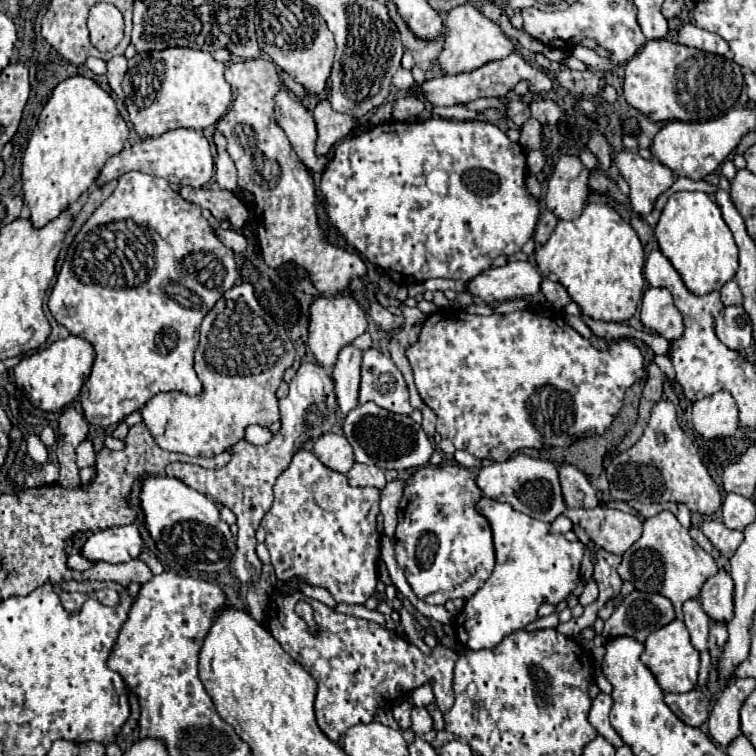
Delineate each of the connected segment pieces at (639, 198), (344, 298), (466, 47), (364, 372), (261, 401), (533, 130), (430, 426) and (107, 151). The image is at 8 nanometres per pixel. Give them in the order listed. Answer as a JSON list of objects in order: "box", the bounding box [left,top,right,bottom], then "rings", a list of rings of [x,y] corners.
[{"box":[615,151,675,215],"rings":[[[621,151],[615,157],[615,165],[631,187],[631,209],[637,215],[649,215],[657,197],[675,181],[675,173],[669,167],[659,161],[643,159],[639,153]]]},{"box":[309,295,367,371],"rings":[[[335,295],[335,297],[317,297],[309,307],[309,349],[313,351],[319,365],[331,371],[337,361],[339,351],[353,343],[355,337],[367,331],[367,315],[361,305],[351,295]]]},{"box":[439,3,515,75],"rings":[[[465,3],[451,9],[445,19],[445,29],[447,29],[447,35],[445,35],[445,47],[439,55],[439,67],[449,75],[479,69],[481,65],[489,61],[505,59],[509,53],[515,51],[513,41],[501,31],[501,27],[495,21],[487,19],[481,13],[481,9],[475,7],[473,3]]]},{"box":[359,347,413,415],"rings":[[[375,347],[363,353],[363,365],[361,365],[359,403],[367,401],[377,403],[379,407],[391,413],[401,415],[413,413],[413,407],[409,405],[409,391],[401,371],[395,367],[389,355],[385,355]]]},{"box":[141,283,295,457],"rings":[[[241,283],[231,287],[217,305],[205,315],[201,323],[201,341],[195,351],[195,371],[203,381],[203,391],[195,397],[185,393],[157,393],[143,407],[141,417],[145,427],[149,429],[155,443],[165,451],[185,453],[191,457],[215,457],[227,449],[231,449],[237,441],[245,437],[245,429],[249,425],[269,427],[279,421],[279,407],[275,391],[283,381],[285,369],[293,365],[295,349],[283,327],[279,327],[271,315],[267,315],[255,299],[251,283]]]},{"box":[519,120,542,151],"rings":[[[529,120],[520,131],[519,144],[526,151],[539,150],[541,147],[542,126],[537,120]]]},{"box":[423,407,435,439],"rings":[[[429,407],[423,409],[423,429],[425,429],[427,437],[433,439],[433,435],[435,435],[435,413]]]},{"box":[23,75,129,225],"rings":[[[85,75],[63,79],[51,91],[23,155],[23,197],[31,209],[33,225],[47,225],[87,193],[105,161],[123,149],[127,137],[129,127],[111,93]]]}]

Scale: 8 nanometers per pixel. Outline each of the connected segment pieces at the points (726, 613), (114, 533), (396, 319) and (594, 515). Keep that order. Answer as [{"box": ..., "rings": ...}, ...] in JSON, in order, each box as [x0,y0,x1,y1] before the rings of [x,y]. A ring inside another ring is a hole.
[{"box":[699,571,733,623],"rings":[[[719,571],[709,577],[701,589],[699,601],[713,621],[729,623],[733,619],[733,579],[729,573]]]},{"box":[81,525,143,563],"rings":[[[135,525],[111,527],[93,533],[81,547],[81,555],[89,561],[125,563],[143,551],[143,539]]]},{"box":[369,303,403,331],"rings":[[[371,303],[371,311],[369,311],[371,319],[379,325],[381,331],[393,331],[399,329],[403,325],[403,317],[401,315],[393,315],[391,311],[387,311],[383,305],[379,303]]]},{"box":[563,509,641,555],"rings":[[[567,509],[563,515],[581,525],[597,547],[615,555],[623,555],[641,537],[641,521],[617,509]]]}]

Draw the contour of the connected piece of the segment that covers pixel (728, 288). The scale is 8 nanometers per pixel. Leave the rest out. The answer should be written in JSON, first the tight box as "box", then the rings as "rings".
{"box":[719,279,743,305],"rings":[[[733,279],[729,283],[725,283],[719,293],[721,293],[723,305],[741,305],[743,303],[743,293],[741,293],[739,285]]]}

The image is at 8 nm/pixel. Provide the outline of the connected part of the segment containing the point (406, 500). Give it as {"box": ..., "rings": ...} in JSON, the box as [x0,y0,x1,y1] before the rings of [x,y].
{"box":[395,465,495,605],"rings":[[[439,465],[439,467],[419,467],[419,471],[409,479],[401,507],[399,523],[395,531],[395,555],[397,563],[403,567],[407,583],[413,593],[431,605],[443,605],[447,599],[469,599],[493,573],[495,549],[491,539],[491,527],[487,519],[477,513],[475,503],[481,499],[481,489],[477,487],[475,471],[461,465]]]}

